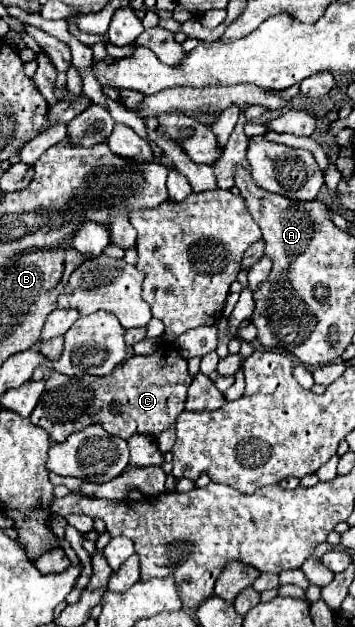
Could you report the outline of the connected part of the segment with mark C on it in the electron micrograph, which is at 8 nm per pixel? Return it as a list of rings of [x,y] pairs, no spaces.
[[[160,343],[152,355],[134,355],[118,365],[108,377],[68,377],[52,373],[30,421],[50,433],[50,439],[56,443],[64,443],[72,433],[92,423],[102,425],[110,435],[122,439],[128,439],[136,431],[158,437],[164,429],[176,423],[176,417],[184,411],[186,389],[190,383],[192,377],[186,359],[174,345]]]

